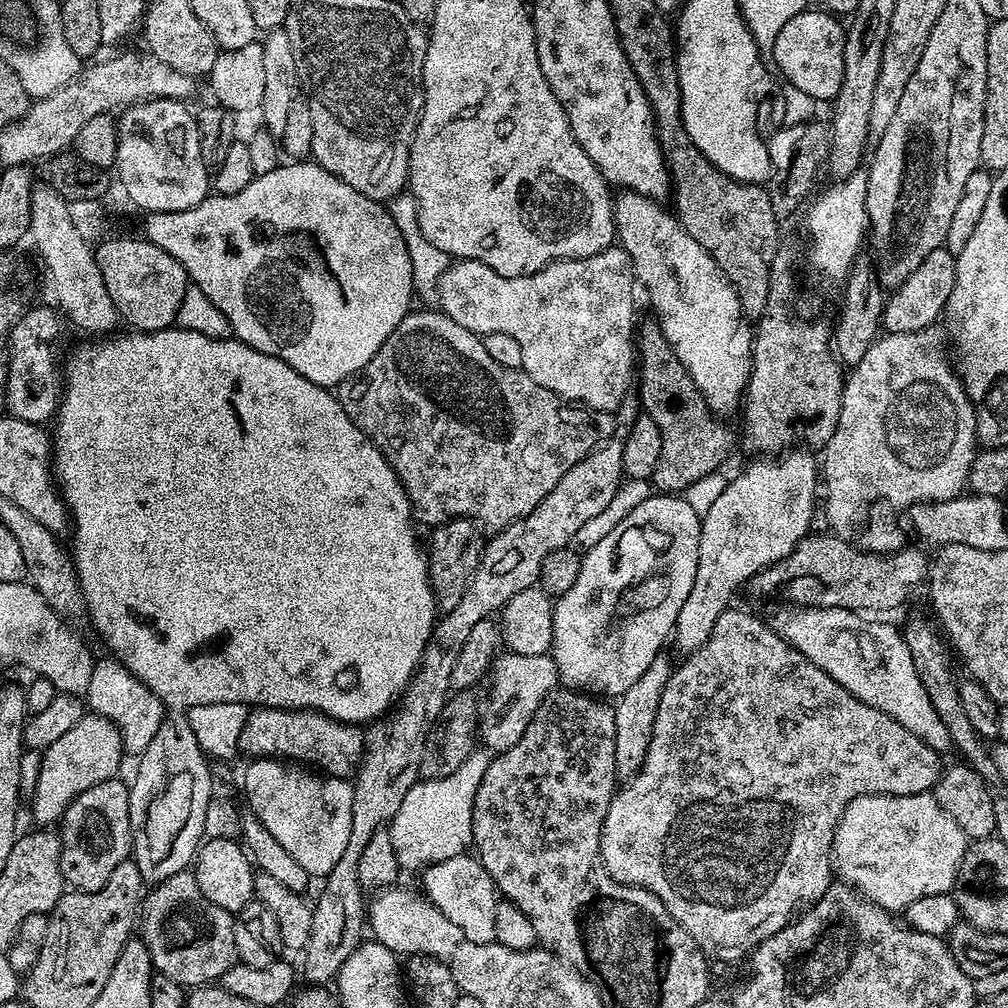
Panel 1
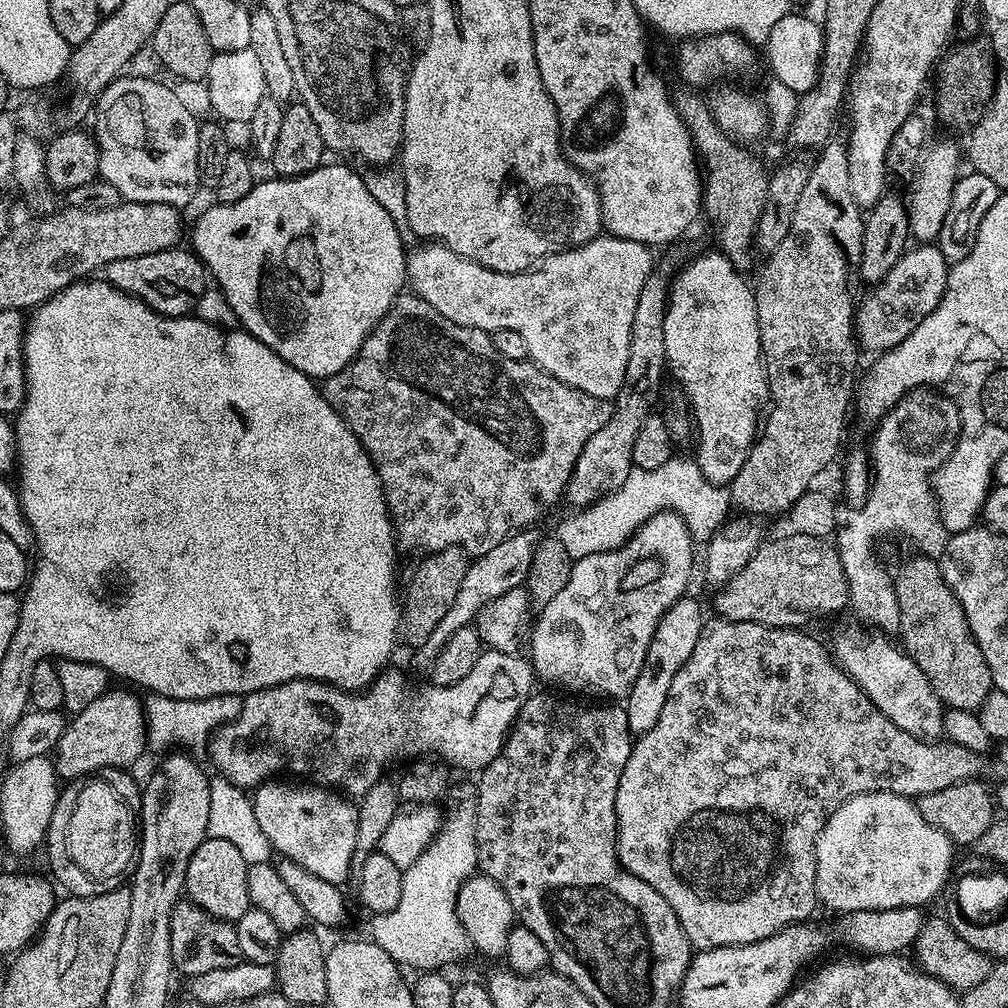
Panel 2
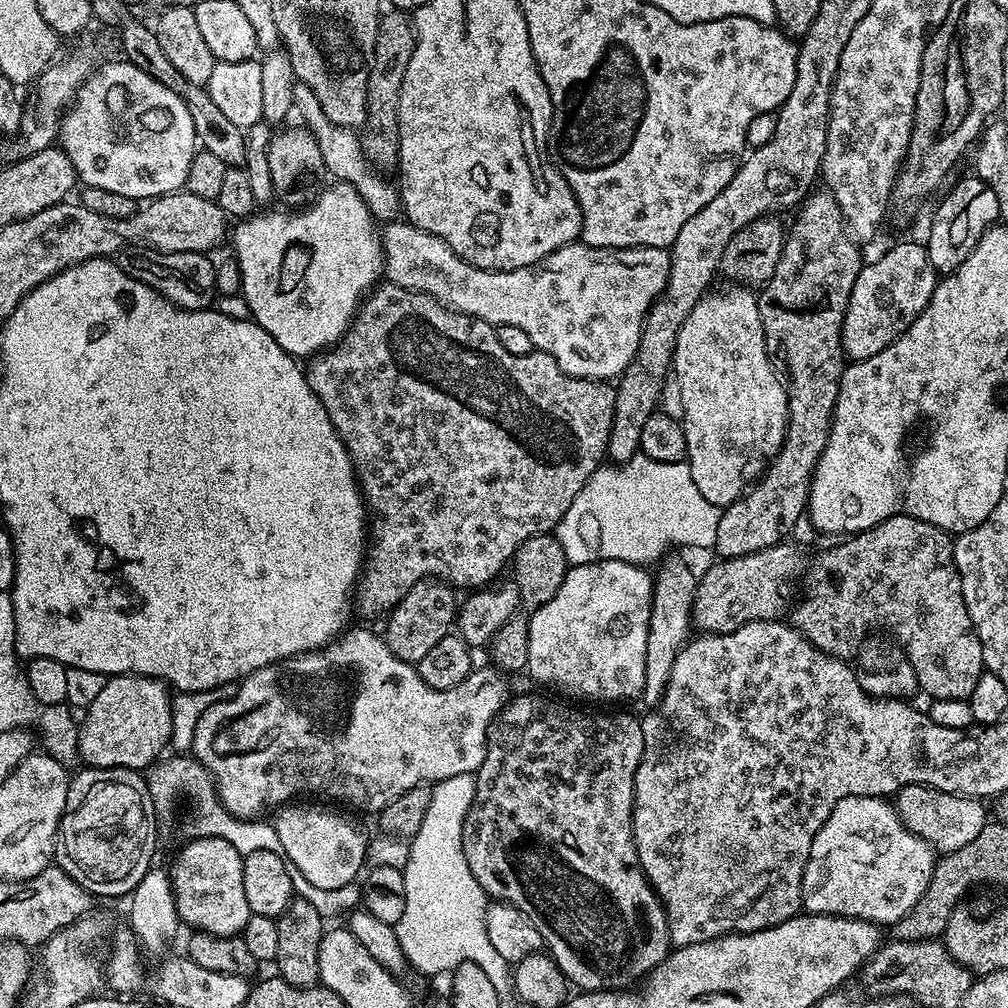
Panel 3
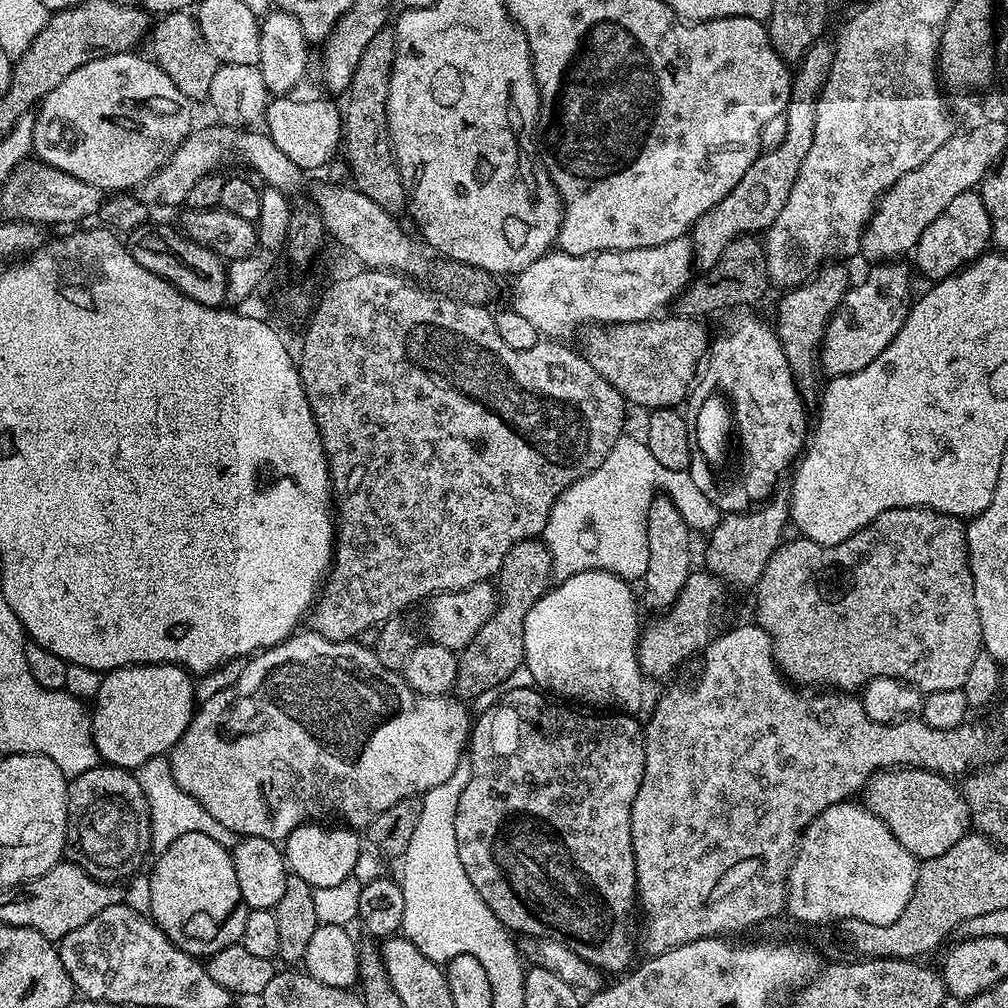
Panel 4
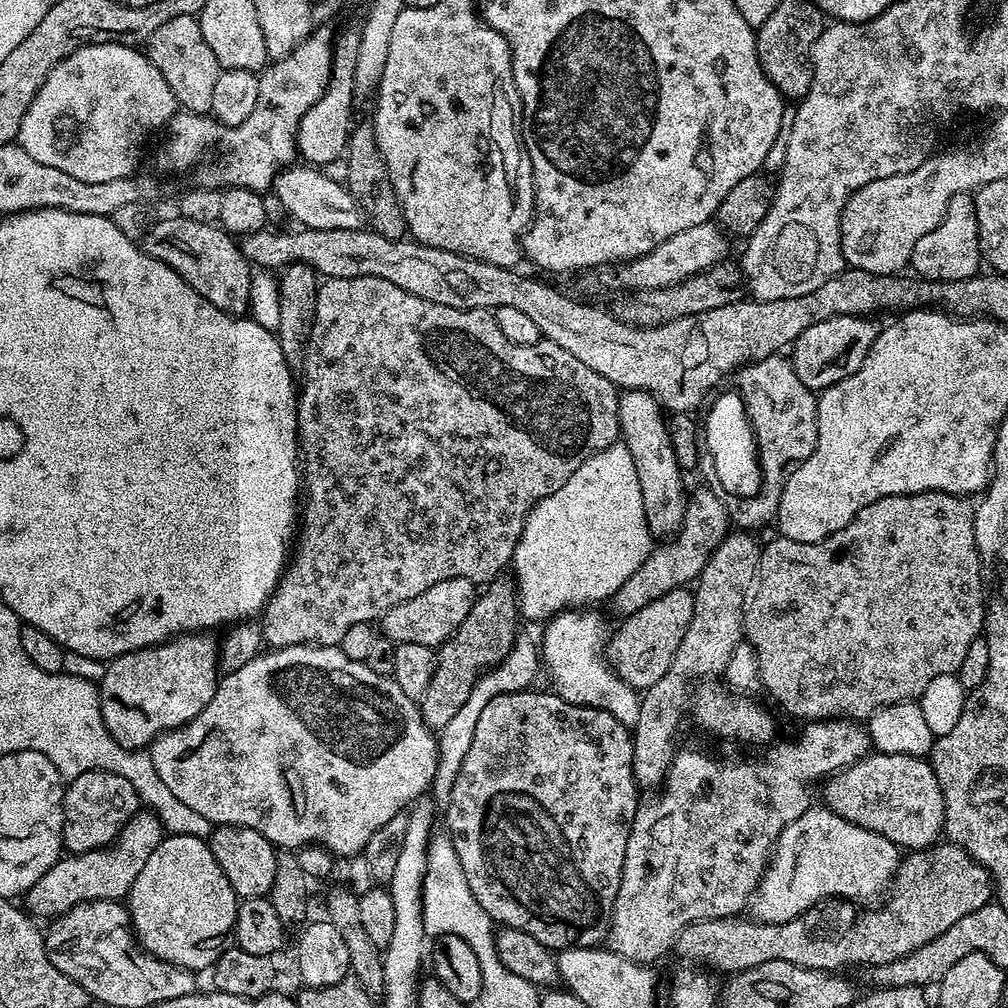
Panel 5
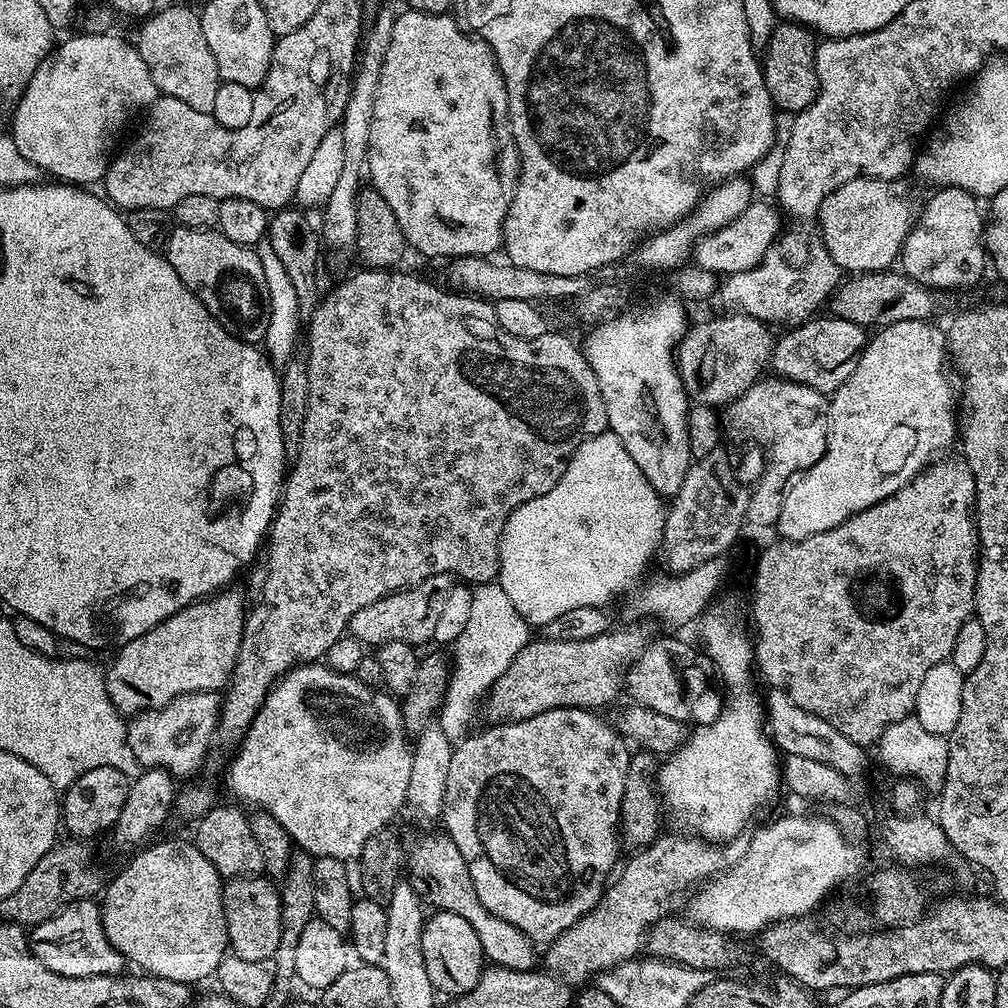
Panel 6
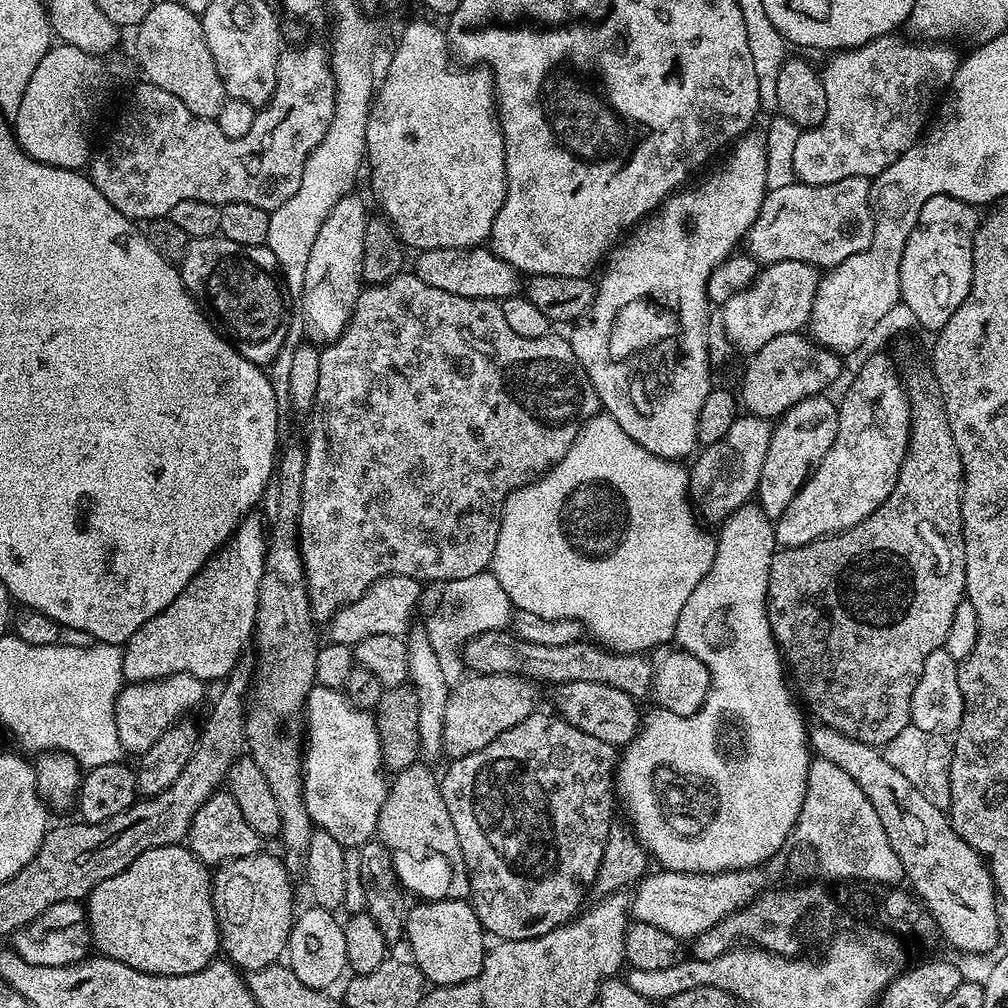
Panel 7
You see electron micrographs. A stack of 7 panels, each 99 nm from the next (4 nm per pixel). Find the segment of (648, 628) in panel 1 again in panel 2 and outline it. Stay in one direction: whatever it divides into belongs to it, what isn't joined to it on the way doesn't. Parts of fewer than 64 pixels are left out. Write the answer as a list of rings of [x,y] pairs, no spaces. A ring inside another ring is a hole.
[[[665,510],[649,518],[620,548],[590,554],[586,558],[575,561],[566,586],[562,586],[562,590],[558,590],[558,595],[550,598],[550,602],[546,602],[546,606],[539,609],[538,615],[531,625],[532,656],[530,655],[530,663],[533,673],[539,679],[541,676],[548,684],[557,684],[558,687],[569,688],[572,692],[585,692],[588,696],[604,696],[600,698],[627,697],[628,691],[634,686],[634,678],[638,678],[638,670],[642,670],[642,662],[646,662],[646,650],[650,650],[650,638],[654,638],[654,630],[658,626],[662,614],[666,614],[666,610],[670,610],[670,606],[674,606],[674,602],[678,602],[681,596],[689,591],[688,579],[692,576],[692,547],[694,547],[694,541],[691,534],[688,533],[686,522],[677,512]]]

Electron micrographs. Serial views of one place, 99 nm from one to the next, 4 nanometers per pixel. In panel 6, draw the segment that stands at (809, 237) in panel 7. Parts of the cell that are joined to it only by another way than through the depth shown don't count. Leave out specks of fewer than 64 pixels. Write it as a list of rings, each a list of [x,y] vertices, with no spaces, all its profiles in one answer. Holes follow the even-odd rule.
[[[862,175],[857,180],[838,186],[838,190],[825,198],[820,207],[818,231],[824,237],[824,245],[828,247],[830,258],[834,258],[834,262],[845,273],[883,272],[899,261],[904,243],[912,232],[914,214],[912,218],[911,202],[902,193],[896,192],[896,187],[895,183],[887,180]],[[760,198],[753,199],[734,222],[697,240],[694,249],[695,267],[717,274],[731,274],[745,272],[758,266],[758,262],[762,262],[762,258],[770,250],[770,246],[776,243],[782,231],[782,223],[780,224],[781,213],[775,207],[772,209],[770,205],[763,204],[760,200],[764,201]]]

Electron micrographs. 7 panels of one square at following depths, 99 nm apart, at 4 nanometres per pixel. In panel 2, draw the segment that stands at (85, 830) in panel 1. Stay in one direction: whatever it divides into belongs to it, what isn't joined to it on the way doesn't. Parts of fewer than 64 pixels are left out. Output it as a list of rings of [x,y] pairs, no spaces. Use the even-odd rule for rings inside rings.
[[[104,768],[65,783],[56,800],[46,837],[46,852],[63,852],[84,872],[57,871],[55,883],[74,896],[97,896],[121,887],[132,876],[138,851],[141,785],[123,768]]]

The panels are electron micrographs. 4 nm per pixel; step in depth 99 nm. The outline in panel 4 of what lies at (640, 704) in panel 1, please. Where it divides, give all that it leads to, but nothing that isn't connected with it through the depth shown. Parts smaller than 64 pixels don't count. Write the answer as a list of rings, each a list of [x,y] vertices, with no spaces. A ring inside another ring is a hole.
[[[664,494],[657,495],[652,505],[648,507],[646,546],[648,547],[648,557],[646,558],[646,570],[642,577],[642,585],[644,584],[642,600],[645,605],[648,603],[653,608],[653,613],[659,614],[675,602],[682,590],[682,586],[686,586],[686,578],[694,570],[694,564],[692,564],[692,532],[688,529],[688,524],[684,521],[684,516],[680,513],[679,506],[674,501],[667,500]]]

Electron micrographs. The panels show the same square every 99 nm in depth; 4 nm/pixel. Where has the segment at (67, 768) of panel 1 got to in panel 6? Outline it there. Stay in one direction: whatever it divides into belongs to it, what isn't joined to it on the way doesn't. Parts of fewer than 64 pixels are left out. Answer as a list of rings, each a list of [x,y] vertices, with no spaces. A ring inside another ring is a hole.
[[[221,590],[203,600],[195,600],[190,606],[178,610],[178,614],[158,622],[154,630],[146,630],[142,638],[119,645],[112,665],[107,665],[104,681],[110,700],[120,713],[131,718],[140,712],[149,712],[151,708],[165,708],[187,692],[220,692],[227,685],[242,646],[246,617],[243,594],[232,591]]]

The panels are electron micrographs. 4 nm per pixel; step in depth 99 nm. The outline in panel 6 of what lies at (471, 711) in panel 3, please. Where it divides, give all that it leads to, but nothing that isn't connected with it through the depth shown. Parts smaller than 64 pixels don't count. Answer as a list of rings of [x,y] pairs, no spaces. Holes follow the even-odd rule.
[[[324,662],[302,664],[284,673],[268,691],[264,705],[260,707],[260,712],[254,718],[250,730],[238,745],[240,753],[233,758],[232,765],[228,768],[228,788],[238,799],[245,800],[248,804],[260,804],[256,805],[259,811],[273,816],[278,826],[286,830],[286,834],[297,849],[308,853],[313,858],[338,858],[345,862],[352,862],[360,857],[366,842],[374,834],[387,829],[392,824],[390,822],[395,818],[396,811],[405,807],[410,786],[412,749],[410,737],[404,729],[404,714],[397,697],[379,687],[362,683],[354,674],[348,673],[347,676],[344,672],[335,672],[334,669],[327,668]],[[187,692],[165,708],[151,708],[149,712],[140,712],[127,721],[130,750],[134,750],[134,758],[138,758],[141,769],[164,768],[173,777],[192,776],[204,764],[208,756],[208,747],[216,736],[216,724],[220,720],[220,692]]]

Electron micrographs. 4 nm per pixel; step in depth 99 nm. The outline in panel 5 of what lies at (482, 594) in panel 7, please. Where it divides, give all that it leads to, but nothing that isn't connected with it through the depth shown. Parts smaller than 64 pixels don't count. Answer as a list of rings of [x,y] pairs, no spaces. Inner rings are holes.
[[[524,634],[517,635],[510,654],[506,654],[506,658],[499,666],[488,669],[480,677],[480,681],[470,690],[470,698],[466,698],[462,710],[458,710],[458,714],[454,714],[454,718],[450,718],[450,722],[446,722],[446,726],[439,729],[438,763],[430,787],[430,795],[437,805],[444,806],[448,803],[454,778],[458,778],[458,770],[462,770],[462,762],[470,750],[470,742],[474,742],[474,730],[478,727],[478,717],[482,715],[483,708],[494,698],[498,698],[498,694],[525,691],[531,685],[528,683],[535,678],[536,671],[541,671],[541,668],[542,660],[538,655],[537,641],[535,639],[532,641]]]

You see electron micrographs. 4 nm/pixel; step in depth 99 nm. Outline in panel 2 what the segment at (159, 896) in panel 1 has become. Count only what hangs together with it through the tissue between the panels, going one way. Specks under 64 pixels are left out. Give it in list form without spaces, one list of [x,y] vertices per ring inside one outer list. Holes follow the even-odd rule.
[[[184,898],[176,903],[170,918],[170,954],[172,967],[185,978],[206,974],[210,970],[226,970],[226,966],[238,966],[244,955],[238,947],[235,923],[219,920],[205,908]]]

